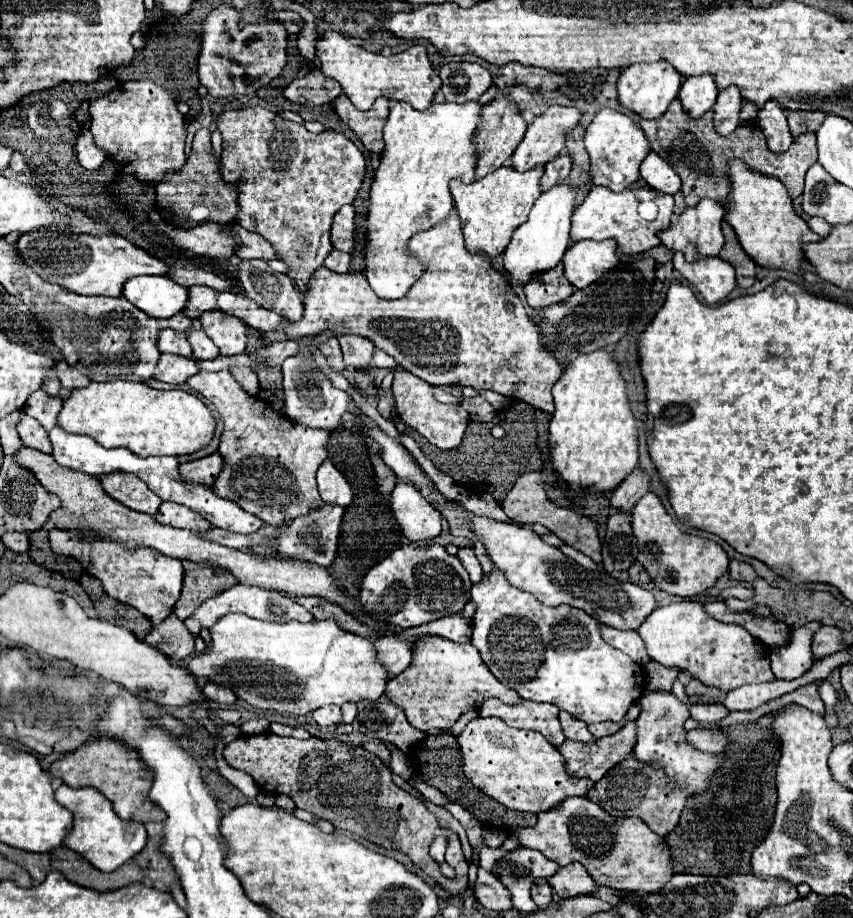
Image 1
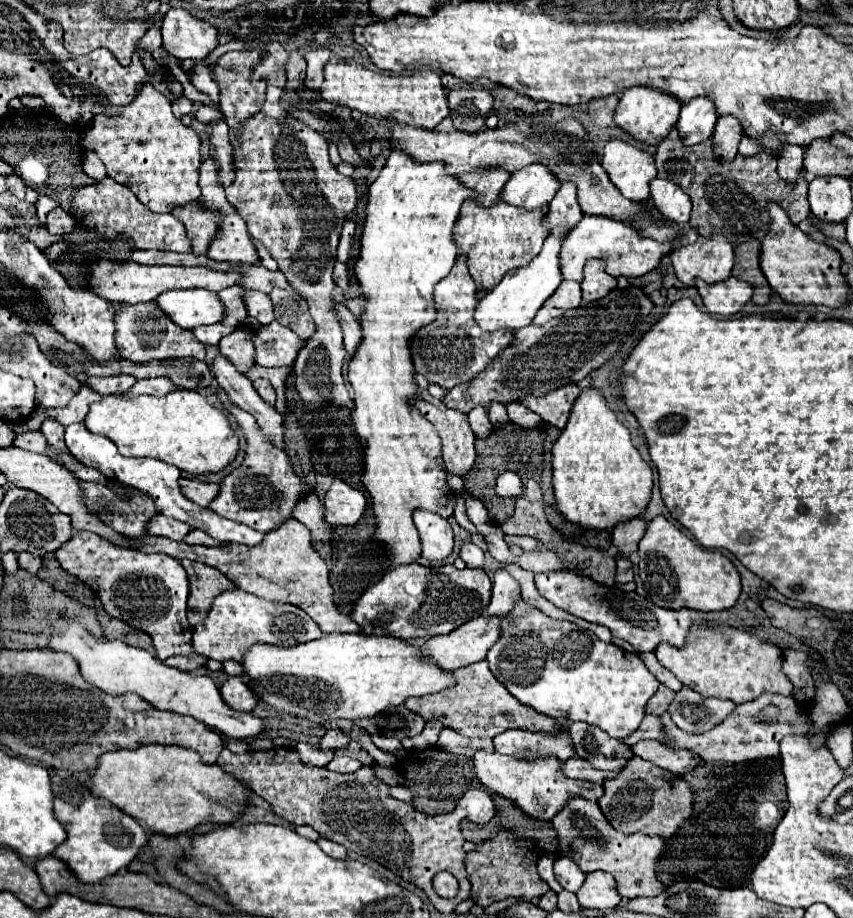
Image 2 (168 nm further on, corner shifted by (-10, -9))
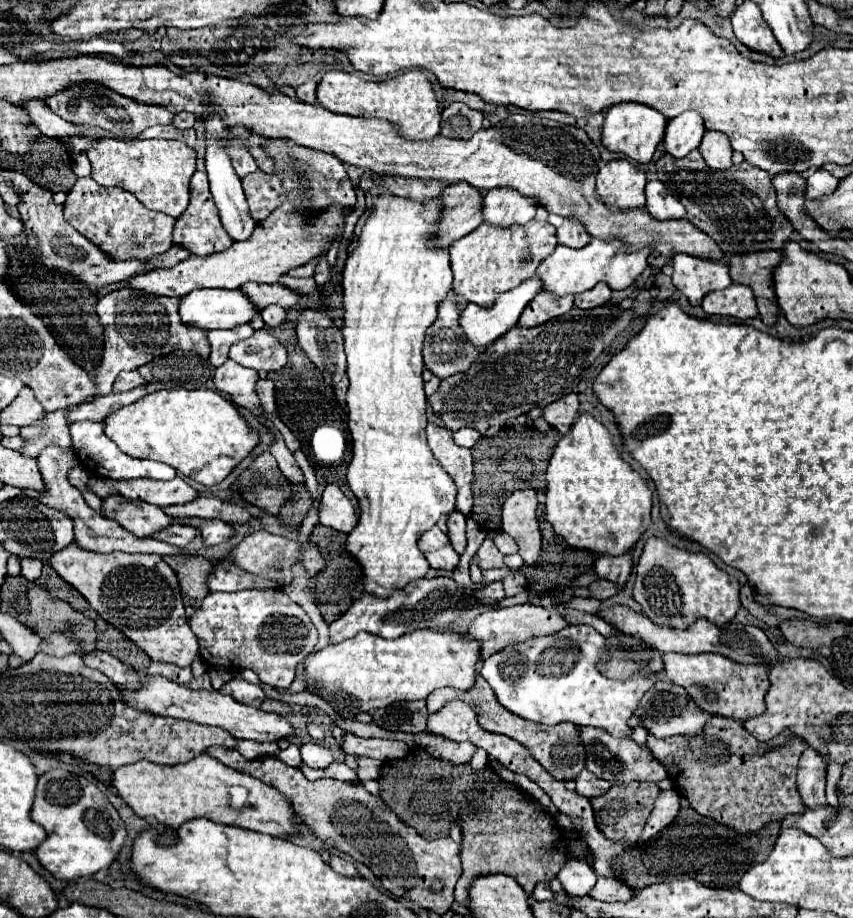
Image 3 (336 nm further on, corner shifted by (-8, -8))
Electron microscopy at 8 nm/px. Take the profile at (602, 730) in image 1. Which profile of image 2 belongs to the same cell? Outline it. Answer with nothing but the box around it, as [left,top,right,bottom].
[624,714,666,746]

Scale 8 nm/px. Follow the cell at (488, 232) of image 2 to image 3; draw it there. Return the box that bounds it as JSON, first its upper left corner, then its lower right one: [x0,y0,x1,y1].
[450,221,558,305]

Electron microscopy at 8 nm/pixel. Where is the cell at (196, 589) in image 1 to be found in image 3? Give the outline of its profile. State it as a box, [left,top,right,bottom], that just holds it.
[164,557,214,615]

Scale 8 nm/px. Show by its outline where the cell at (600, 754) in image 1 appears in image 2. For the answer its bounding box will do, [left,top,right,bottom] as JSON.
[564,758,618,784]

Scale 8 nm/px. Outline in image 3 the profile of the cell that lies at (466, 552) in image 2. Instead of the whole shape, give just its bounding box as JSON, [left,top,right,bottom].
[448,511,468,555]

